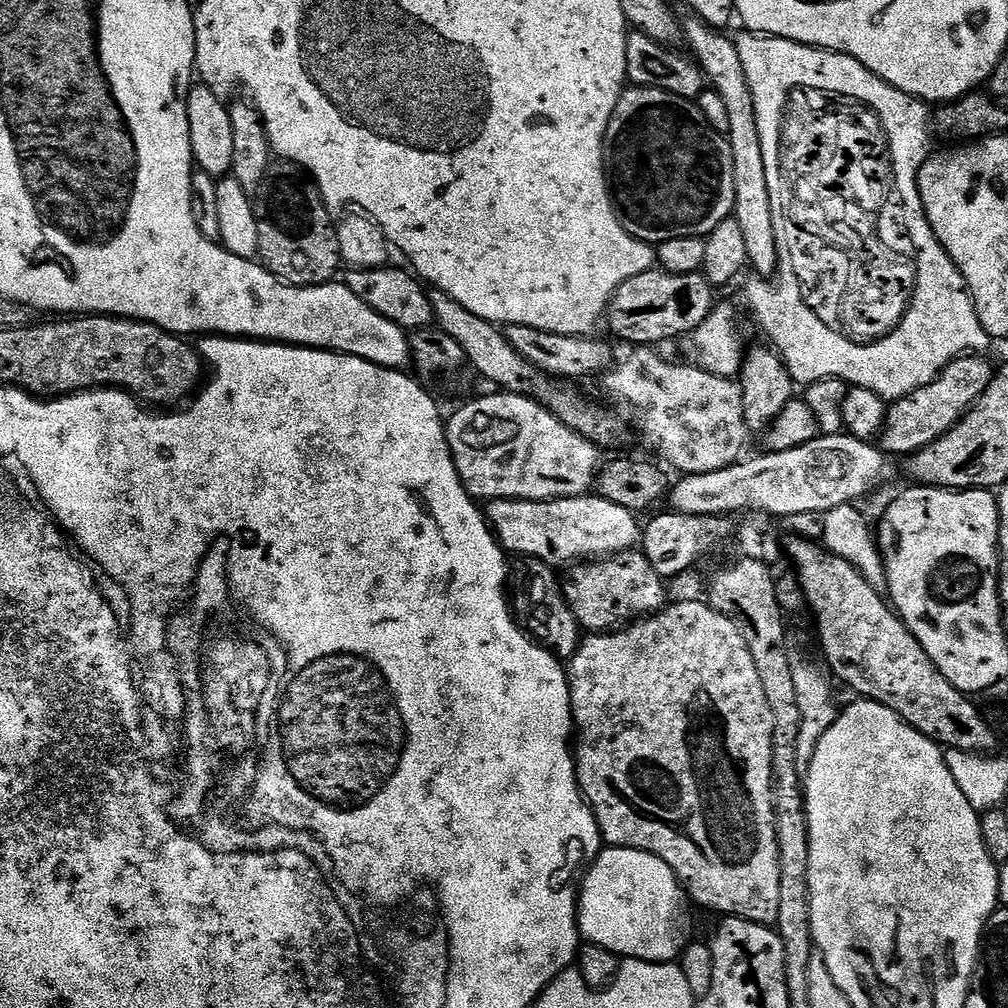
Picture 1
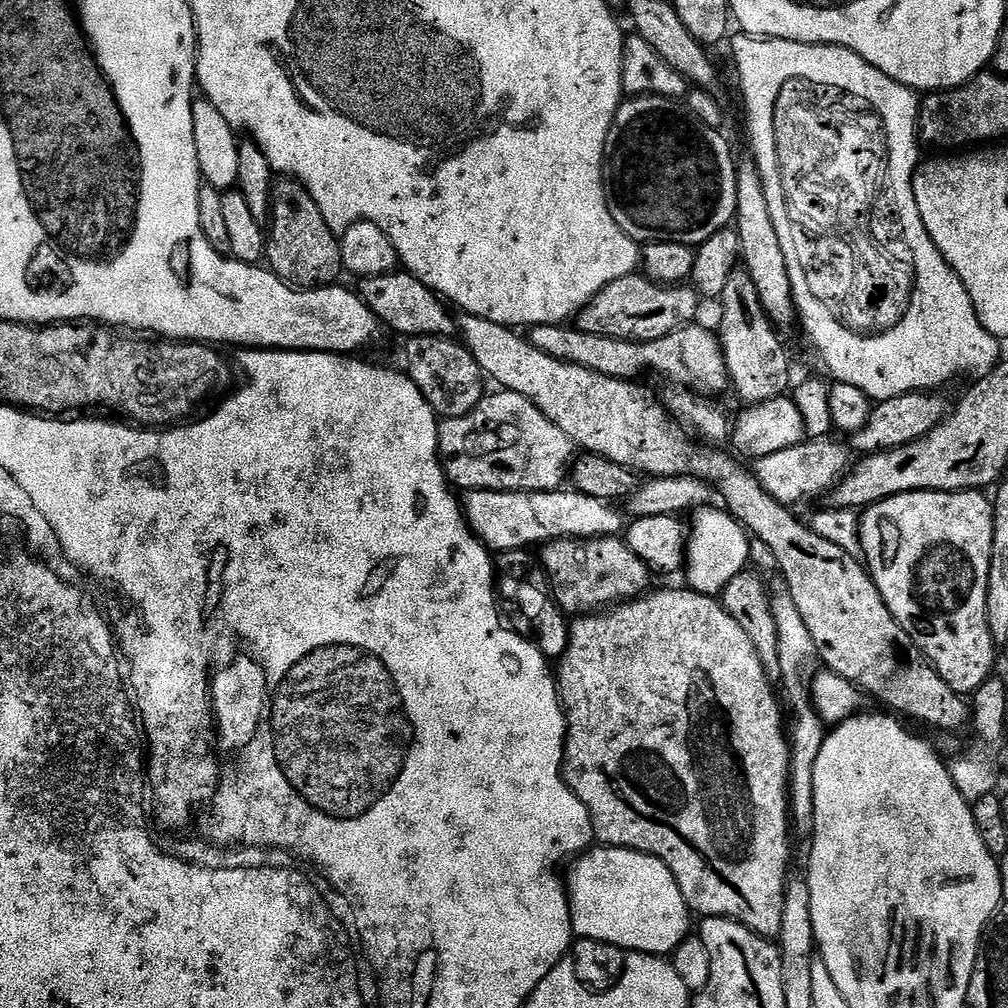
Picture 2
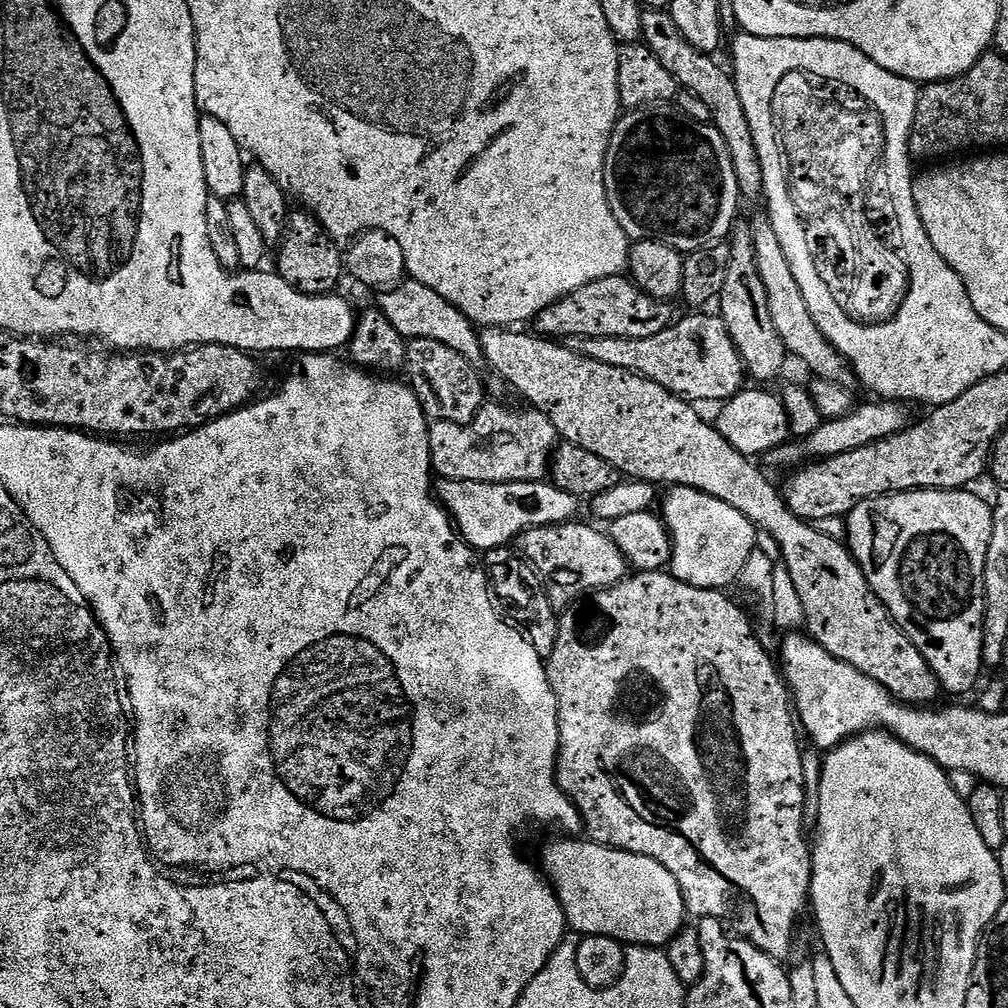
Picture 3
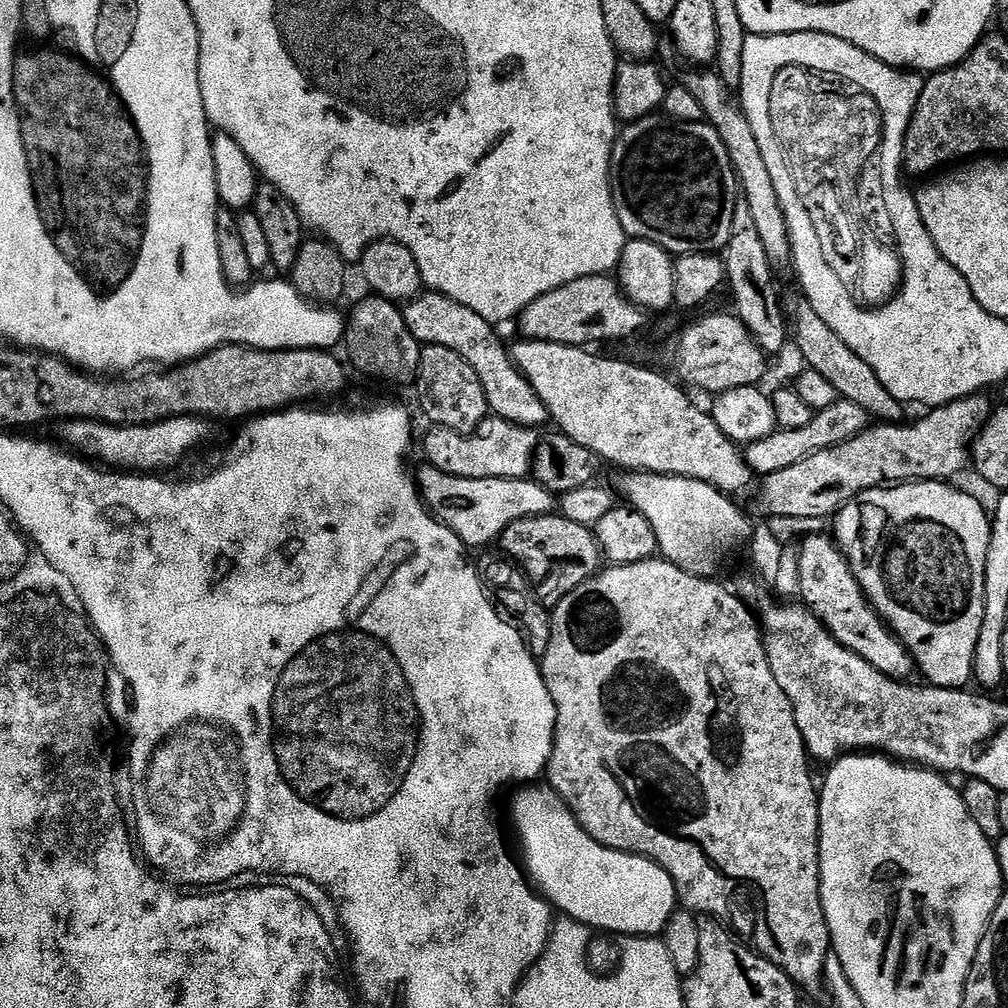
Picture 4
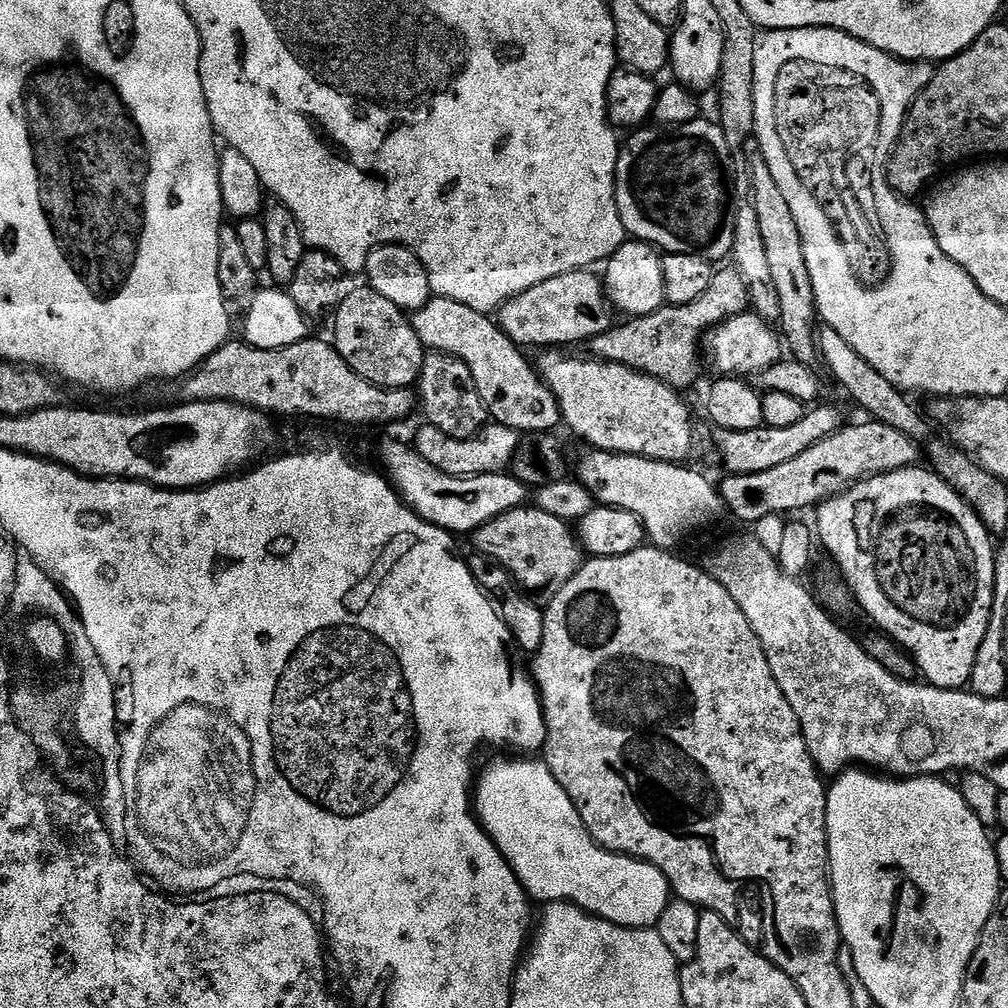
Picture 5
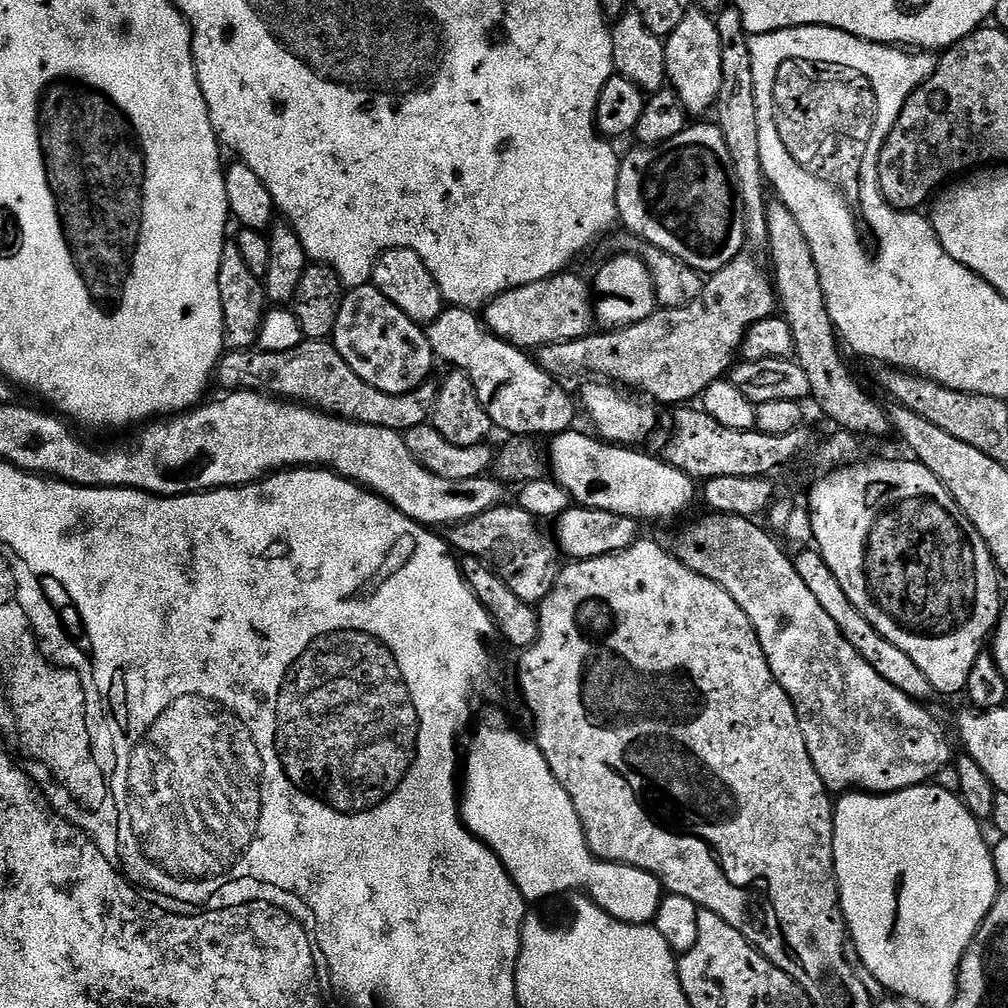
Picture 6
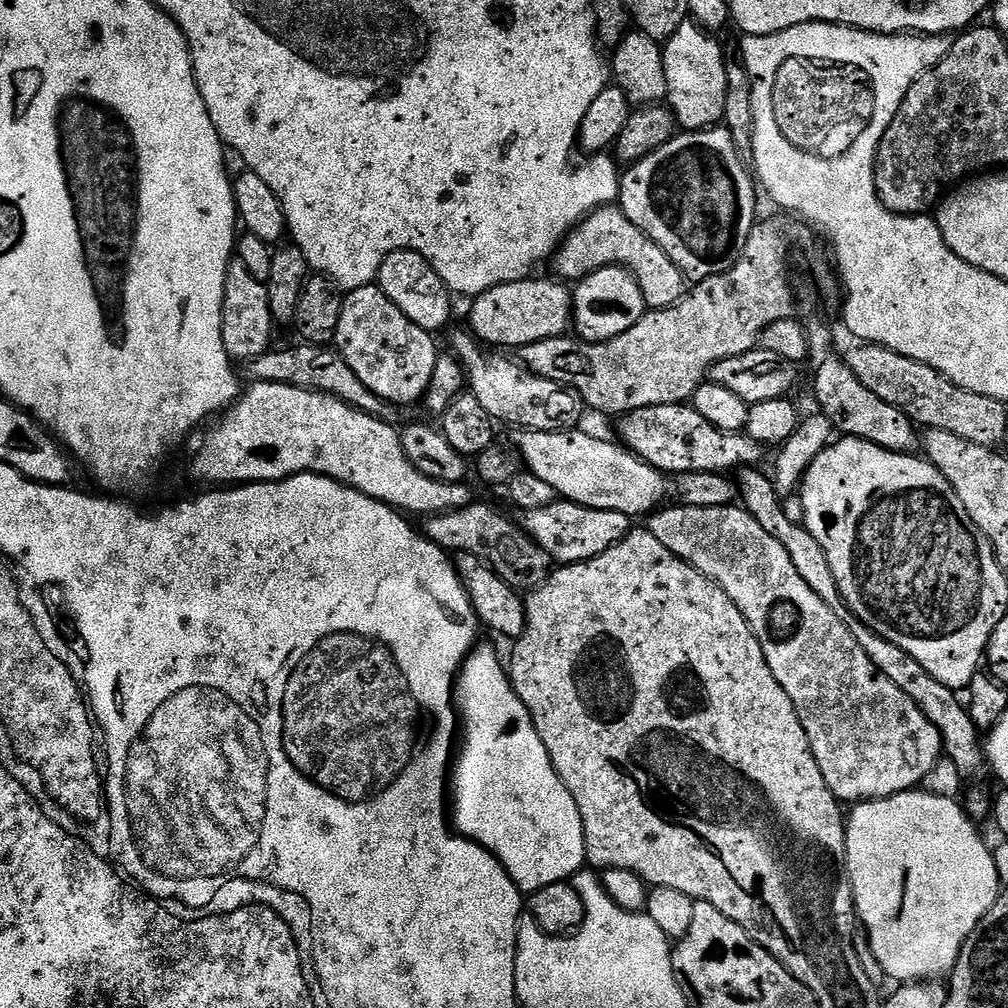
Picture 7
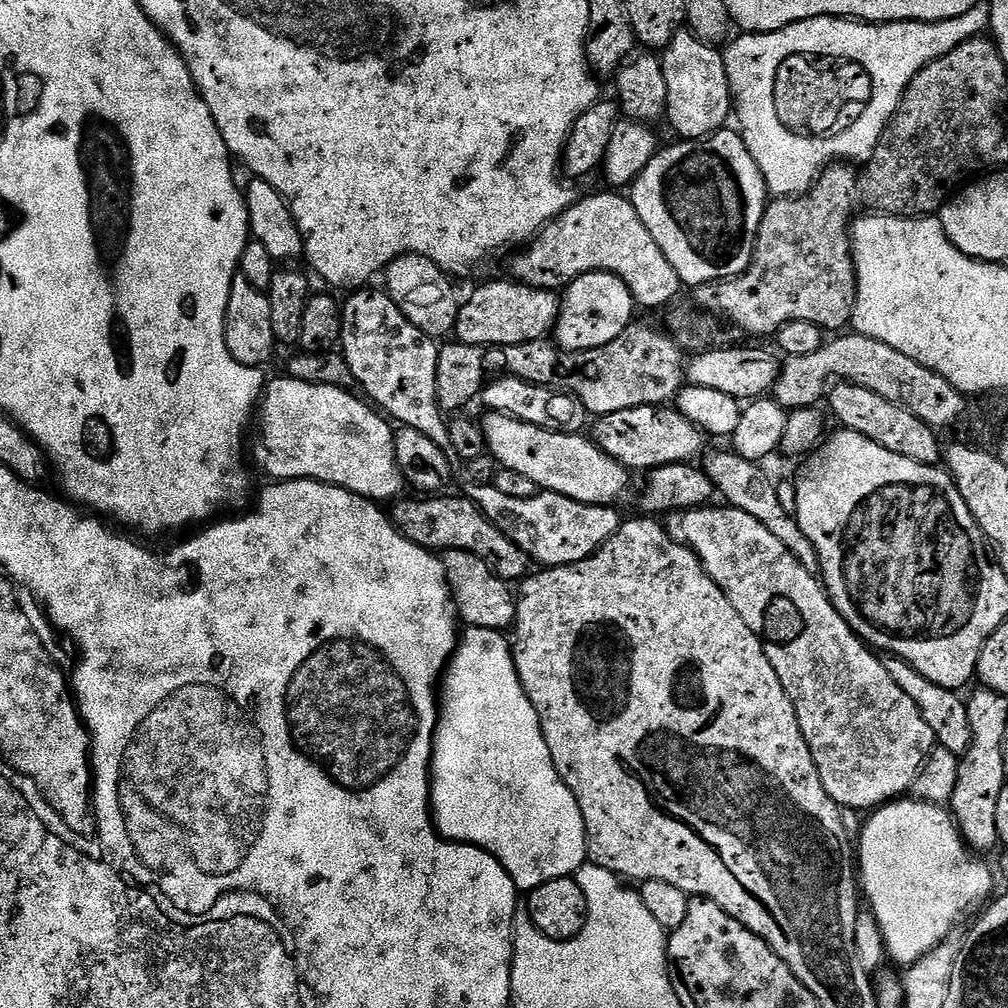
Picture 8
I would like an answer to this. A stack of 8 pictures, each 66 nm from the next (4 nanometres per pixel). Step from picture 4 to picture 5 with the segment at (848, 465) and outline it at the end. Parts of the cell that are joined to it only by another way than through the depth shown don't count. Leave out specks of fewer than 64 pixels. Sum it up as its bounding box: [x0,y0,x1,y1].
[718,423,922,526]

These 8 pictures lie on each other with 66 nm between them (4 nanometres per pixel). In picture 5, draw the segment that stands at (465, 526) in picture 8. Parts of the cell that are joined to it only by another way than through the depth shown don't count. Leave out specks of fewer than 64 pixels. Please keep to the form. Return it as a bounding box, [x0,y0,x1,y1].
[471,506,586,597]

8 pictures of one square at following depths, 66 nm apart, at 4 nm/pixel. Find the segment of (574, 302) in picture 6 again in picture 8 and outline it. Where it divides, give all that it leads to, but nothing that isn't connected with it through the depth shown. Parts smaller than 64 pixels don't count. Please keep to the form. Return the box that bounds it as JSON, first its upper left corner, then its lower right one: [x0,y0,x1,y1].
[454,278,561,350]

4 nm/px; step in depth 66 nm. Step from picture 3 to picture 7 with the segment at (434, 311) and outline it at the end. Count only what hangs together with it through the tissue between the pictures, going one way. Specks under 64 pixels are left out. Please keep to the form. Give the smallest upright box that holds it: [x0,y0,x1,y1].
[451,331,586,432]

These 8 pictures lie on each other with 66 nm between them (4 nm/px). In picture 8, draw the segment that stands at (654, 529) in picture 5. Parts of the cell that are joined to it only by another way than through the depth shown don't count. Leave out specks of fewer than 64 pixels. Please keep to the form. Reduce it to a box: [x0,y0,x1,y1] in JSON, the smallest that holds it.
[482,412,629,506]

